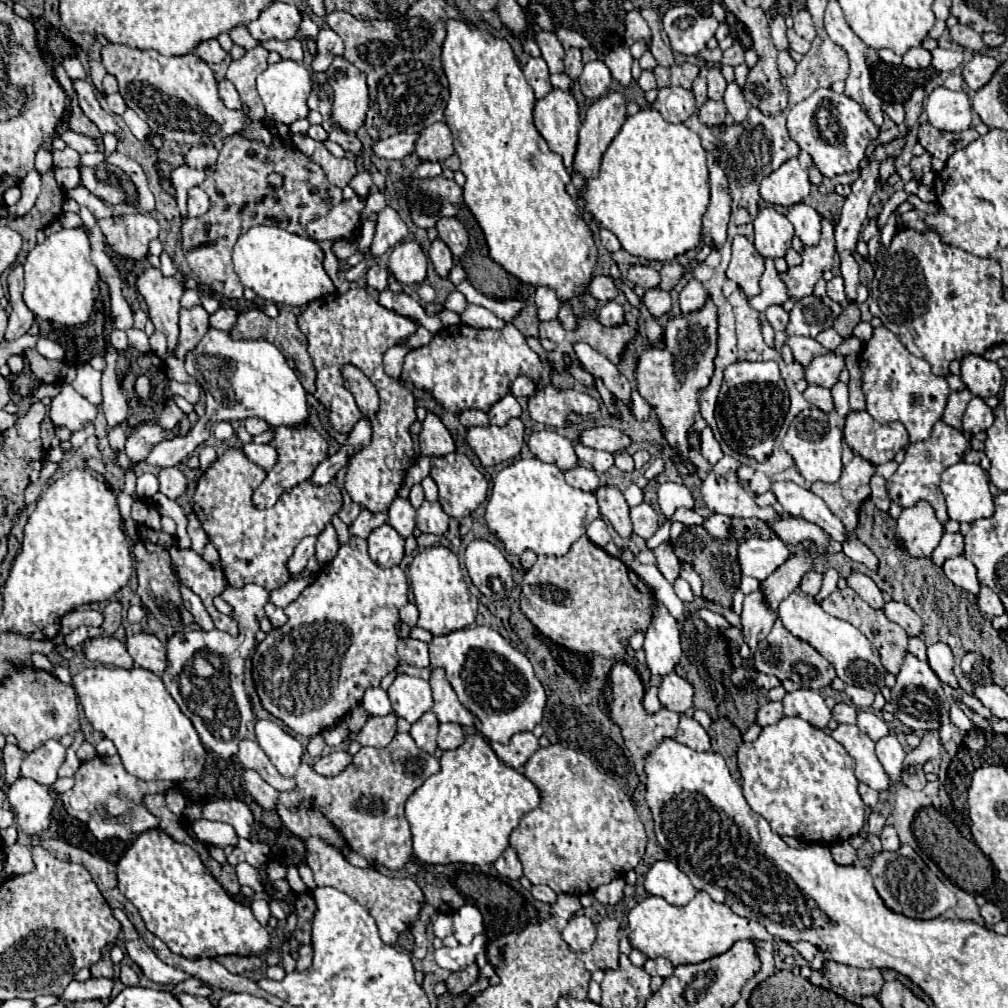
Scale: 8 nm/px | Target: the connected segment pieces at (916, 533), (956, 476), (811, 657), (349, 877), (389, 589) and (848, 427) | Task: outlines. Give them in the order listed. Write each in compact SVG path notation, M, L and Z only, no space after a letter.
M917 501L897 519L897 541L915 557L929 557L939 545L943 533L945 529L927 501Z
M959 461L945 469L941 475L941 491L947 501L949 519L971 523L995 513L989 479L979 465Z
M779 619L775 621L775 627L771 629L769 637L763 639L755 653L753 653L753 661L755 661L755 667L765 673L765 675L775 675L777 679L785 681L785 679L791 679L791 681L799 681L799 685L803 689L813 689L813 691L819 691L819 689L825 689L825 687L831 687L831 683L837 679L837 673L835 669L831 667L831 663L827 663L809 643L793 637L781 623Z
M309 837L305 841L305 845L307 845L305 861L315 875L317 887L325 887L325 885L335 887L335 889L347 893L349 897L353 897L359 905L367 907L369 913L377 921L379 935L381 935L383 943L393 945L397 941L399 933L403 933L405 929L409 929L415 923L421 907L425 905L425 897L423 897L423 891L419 889L419 885L413 879L393 879L393 877L381 875L377 869L355 867L345 859L341 849L323 841L321 837Z
M351 535L349 543L339 547L337 557L327 563L317 581L313 581L297 601L285 607L289 621L267 633L265 641L257 645L253 655L253 677L263 707L279 717L295 733L313 737L325 731L335 719L347 715L369 687L377 687L385 675L395 671L399 665L397 657L397 621L399 609L407 605L407 575L401 567L379 567L367 553L367 539Z
M851 411L847 415L843 439L855 453L873 465L891 461L897 451L909 445L909 435L903 423L895 421L889 425L879 425L867 411Z

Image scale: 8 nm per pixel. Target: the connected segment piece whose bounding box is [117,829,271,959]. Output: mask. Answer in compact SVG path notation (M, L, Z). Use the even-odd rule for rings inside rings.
M149 829L139 833L123 857L117 863L117 879L119 891L139 909L139 915L145 921L145 927L159 937L173 953L183 955L187 959L215 959L221 955L241 955L241 957L261 957L271 949L271 935L267 929L253 917L251 909L239 901L235 901L221 883L205 873L207 867L199 859L199 853L175 839L171 839L161 829Z

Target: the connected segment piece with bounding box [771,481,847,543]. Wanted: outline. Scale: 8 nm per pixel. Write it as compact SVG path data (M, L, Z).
M773 481L771 491L775 493L777 503L785 513L819 525L825 533L829 533L839 543L847 539L843 523L829 511L825 501L815 493L811 493L809 489L793 481Z

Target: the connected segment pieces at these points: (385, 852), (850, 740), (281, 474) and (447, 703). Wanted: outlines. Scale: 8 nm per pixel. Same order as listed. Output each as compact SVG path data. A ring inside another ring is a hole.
M397 733L385 749L361 747L347 771L335 777L323 777L303 763L295 775L297 789L291 793L275 791L253 769L243 773L243 781L247 791L263 809L273 809L277 801L295 807L301 805L303 799L311 797L313 805L317 805L317 811L321 811L339 829L353 851L373 863L383 863L387 869L401 869L413 853L411 829L405 819L405 803L425 783L425 779L433 773L439 773L439 769L439 761L433 755L421 751L409 733Z
M841 723L831 733L831 737L839 741L845 747L845 751L855 759L855 765L857 765L855 775L859 781L867 783L875 791L883 791L889 787L887 773L883 771L883 765L875 755L875 741L869 735L859 731L857 725Z
M283 425L283 427L277 427L275 429L275 437L271 439L269 445L273 445L277 449L279 459L277 459L275 467L267 473L267 479L253 493L253 503L259 509L273 507L277 497L283 491L295 487L301 481L307 481L313 475L315 467L327 457L327 441L311 425L291 425L291 427Z
M433 667L429 677L433 689L433 713L437 715L439 723L459 723L459 725L473 725L473 715L459 703L451 683L445 677L443 667Z

